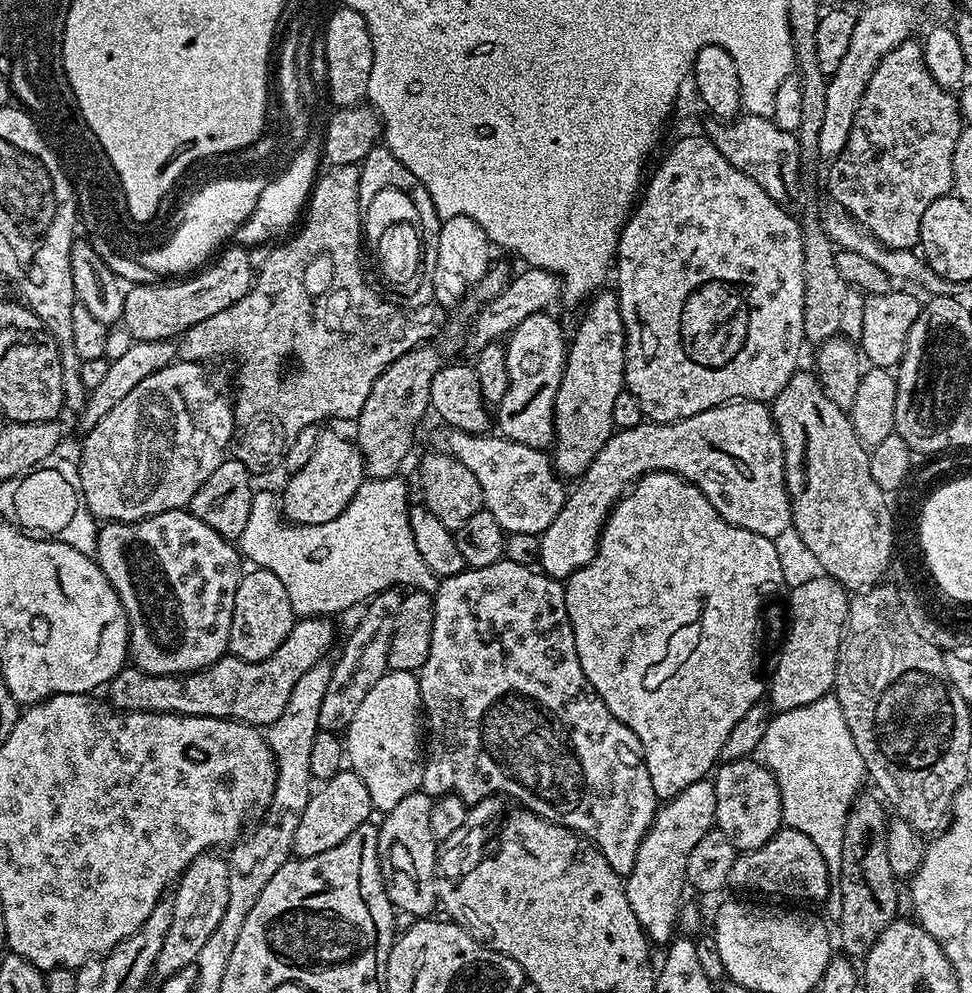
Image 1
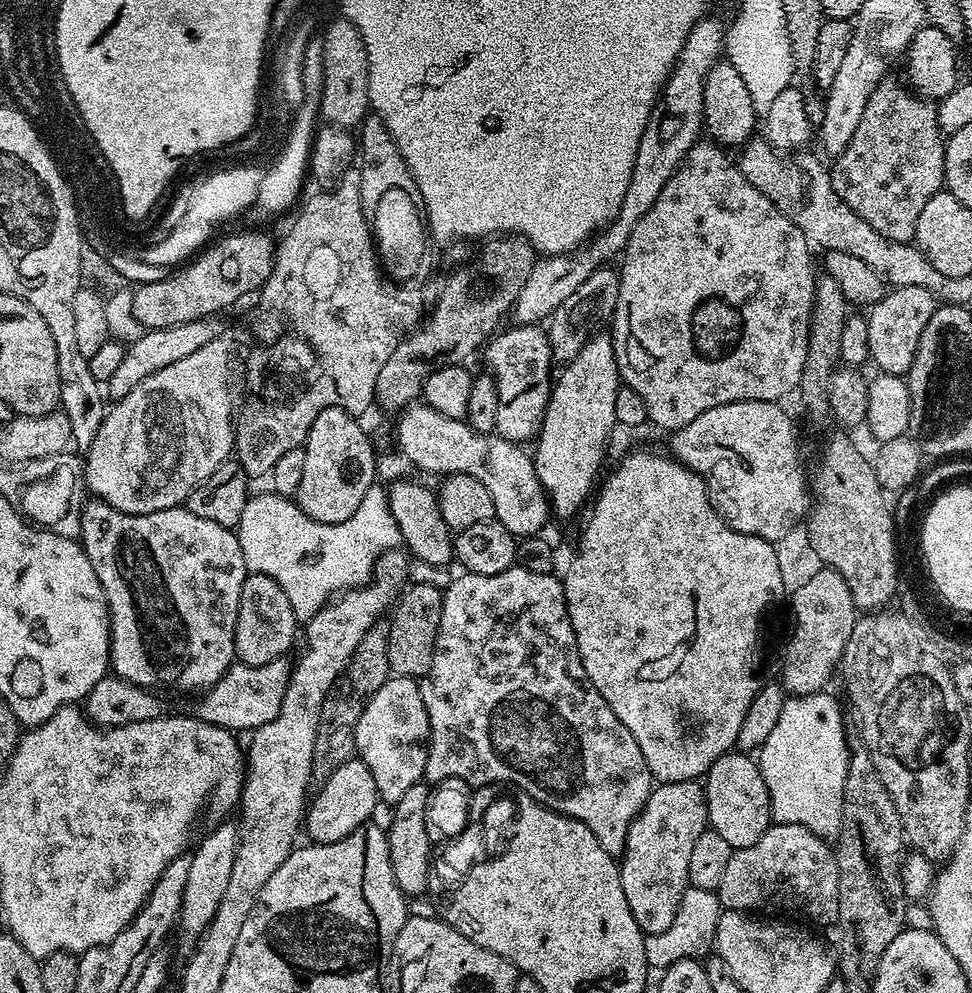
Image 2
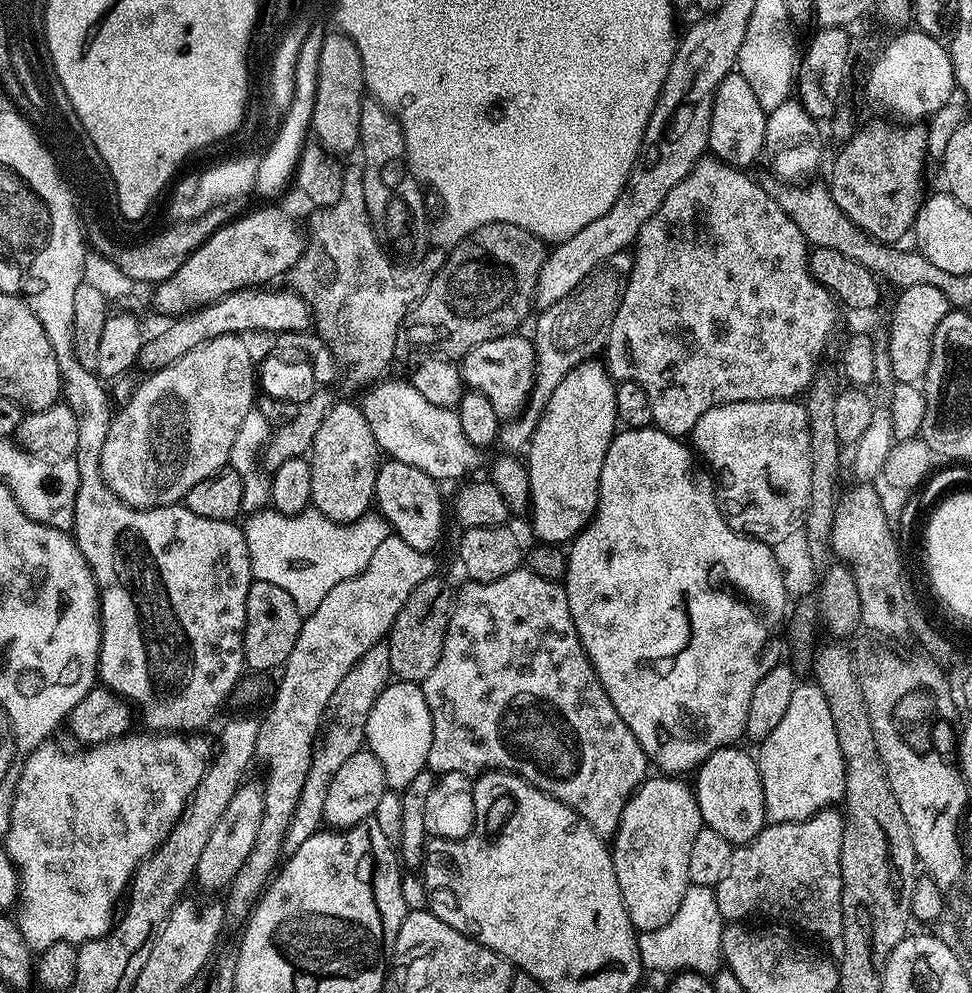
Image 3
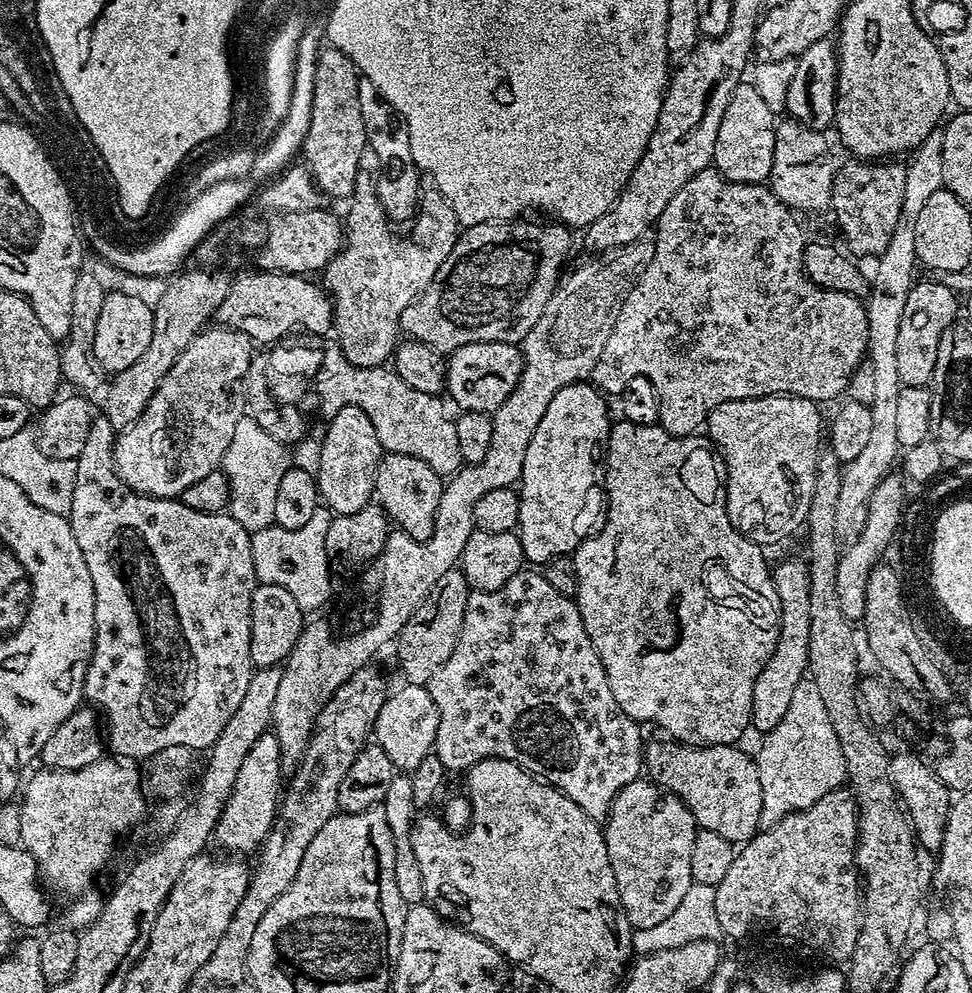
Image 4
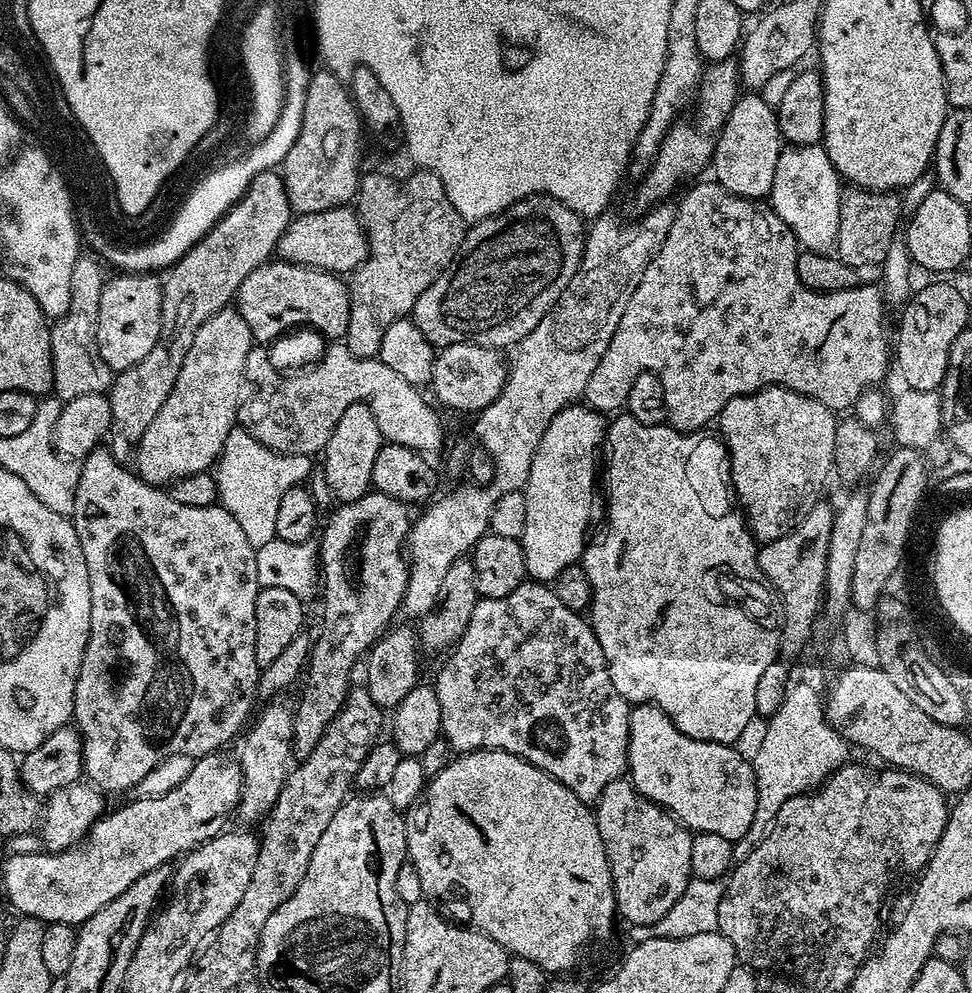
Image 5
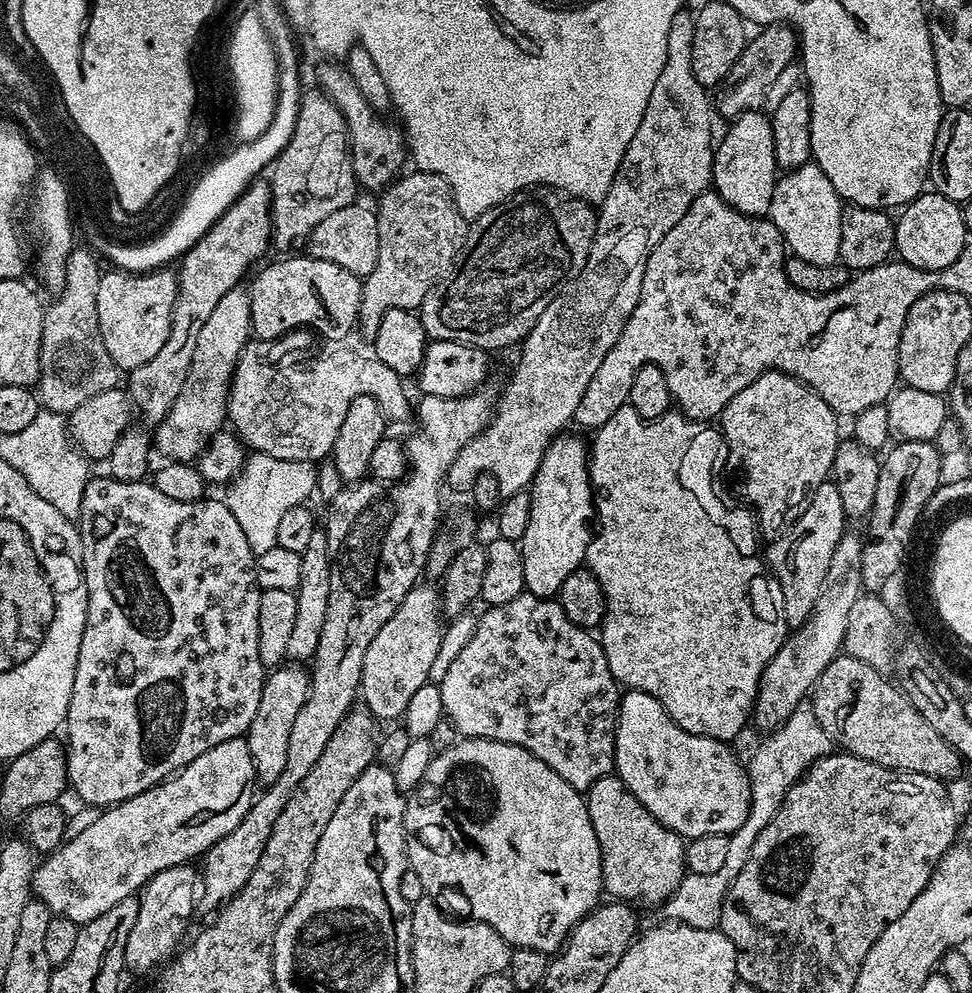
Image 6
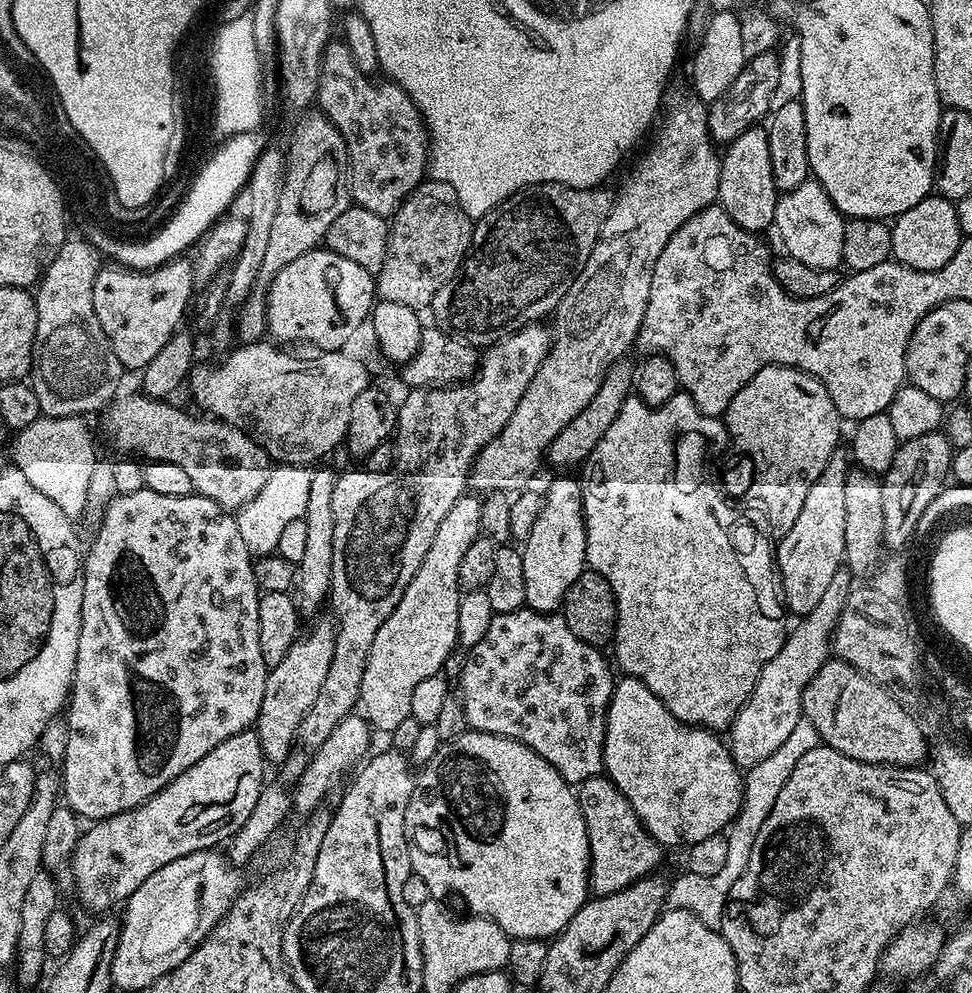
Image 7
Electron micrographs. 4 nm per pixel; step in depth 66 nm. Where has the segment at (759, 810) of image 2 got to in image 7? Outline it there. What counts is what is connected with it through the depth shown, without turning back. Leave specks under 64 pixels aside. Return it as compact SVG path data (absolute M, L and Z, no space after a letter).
M624 676L615 681L604 735L604 772L622 790L644 828L661 846L687 846L702 842L702 838L719 836L736 819L744 797L744 776L729 752L729 745L716 736L719 735L715 731L674 718L638 678Z

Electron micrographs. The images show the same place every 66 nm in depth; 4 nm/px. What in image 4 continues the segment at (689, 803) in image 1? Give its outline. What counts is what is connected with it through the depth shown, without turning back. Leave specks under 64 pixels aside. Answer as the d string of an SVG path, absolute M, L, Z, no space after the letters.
M641 778L618 790L603 830L606 854L610 854L610 866L614 866L614 882L618 882L618 898L633 928L646 930L674 914L674 909L682 903L682 897L692 885L690 849L694 847L698 831L692 811L673 792L661 788L651 779Z

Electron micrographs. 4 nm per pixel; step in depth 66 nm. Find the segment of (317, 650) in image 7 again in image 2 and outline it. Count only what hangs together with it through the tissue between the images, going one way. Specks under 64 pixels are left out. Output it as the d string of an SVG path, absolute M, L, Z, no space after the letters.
M222 822L200 845L195 845L191 853L190 874L186 874L186 890L182 894L182 906L178 921L178 932L186 939L196 942L208 931L208 923L218 914L218 904L222 902L222 894L226 894L226 885L230 882L230 869L234 866L236 851L240 845L241 829L232 824Z

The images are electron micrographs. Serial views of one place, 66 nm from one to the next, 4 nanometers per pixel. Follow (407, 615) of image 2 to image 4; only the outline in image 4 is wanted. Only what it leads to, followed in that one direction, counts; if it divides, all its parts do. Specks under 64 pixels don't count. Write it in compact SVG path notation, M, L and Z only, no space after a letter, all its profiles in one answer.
M455 566L438 579L427 597L404 623L396 635L394 647L405 683L426 686L443 662L450 658L457 644L457 635L461 633L470 592L465 576Z

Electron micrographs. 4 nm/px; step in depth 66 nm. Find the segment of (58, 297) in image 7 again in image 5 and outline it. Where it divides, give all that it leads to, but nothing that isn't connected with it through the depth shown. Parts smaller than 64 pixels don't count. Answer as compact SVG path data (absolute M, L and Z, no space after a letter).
M81 255L74 262L74 274L70 278L70 310L59 317L51 325L52 330L52 392L61 401L67 402L74 398L82 398L82 394L94 394L95 392L107 393L111 388L114 373L106 362L102 362L102 354L98 354L98 310L102 302L102 290L106 283L106 275L102 269L101 261L91 255Z

